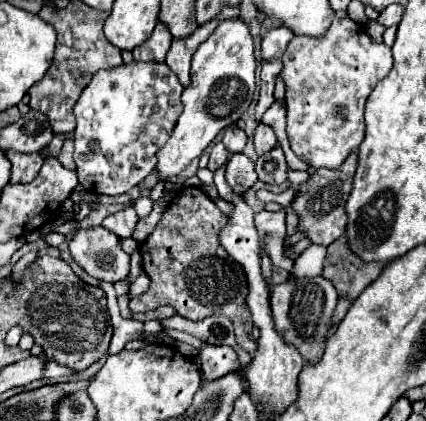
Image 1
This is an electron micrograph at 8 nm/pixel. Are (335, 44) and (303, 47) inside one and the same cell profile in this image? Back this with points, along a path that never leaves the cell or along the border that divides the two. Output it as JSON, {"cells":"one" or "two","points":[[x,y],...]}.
{"cells":"one","points":[[316,59]]}

